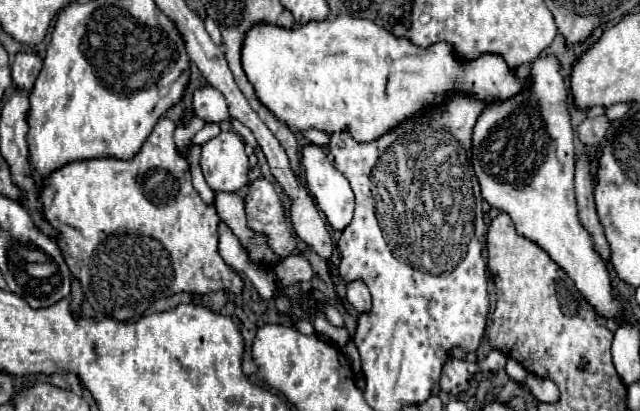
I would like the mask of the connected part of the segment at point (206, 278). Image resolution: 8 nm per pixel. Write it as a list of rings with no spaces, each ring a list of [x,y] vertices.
[[[162,117],[144,141],[142,149],[134,159],[130,159],[128,167],[98,167],[98,159],[74,161],[54,171],[48,185],[36,171],[32,171],[32,177],[42,187],[40,199],[44,203],[44,217],[58,227],[58,233],[62,235],[62,243],[58,243],[58,247],[66,265],[72,275],[78,275],[86,301],[100,319],[112,317],[120,323],[136,321],[152,307],[156,295],[158,299],[164,299],[182,291],[206,295],[222,289],[240,295],[244,289],[244,277],[226,265],[218,253],[220,217],[214,203],[204,203],[192,187],[188,161],[174,143],[174,129],[176,123]]]

